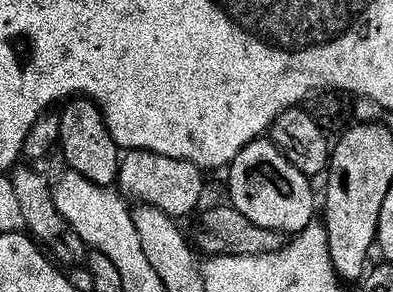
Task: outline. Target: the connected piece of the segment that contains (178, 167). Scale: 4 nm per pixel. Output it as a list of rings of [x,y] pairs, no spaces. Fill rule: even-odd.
[[[142,148],[126,151],[121,157],[121,169],[117,171],[116,187],[122,197],[146,204],[155,210],[166,212],[174,218],[189,216],[196,213],[202,205],[201,195],[207,186],[202,169],[196,168],[191,162],[183,162],[175,158],[160,156]],[[130,196],[130,197],[129,197]],[[197,208],[197,209],[196,209]]]

